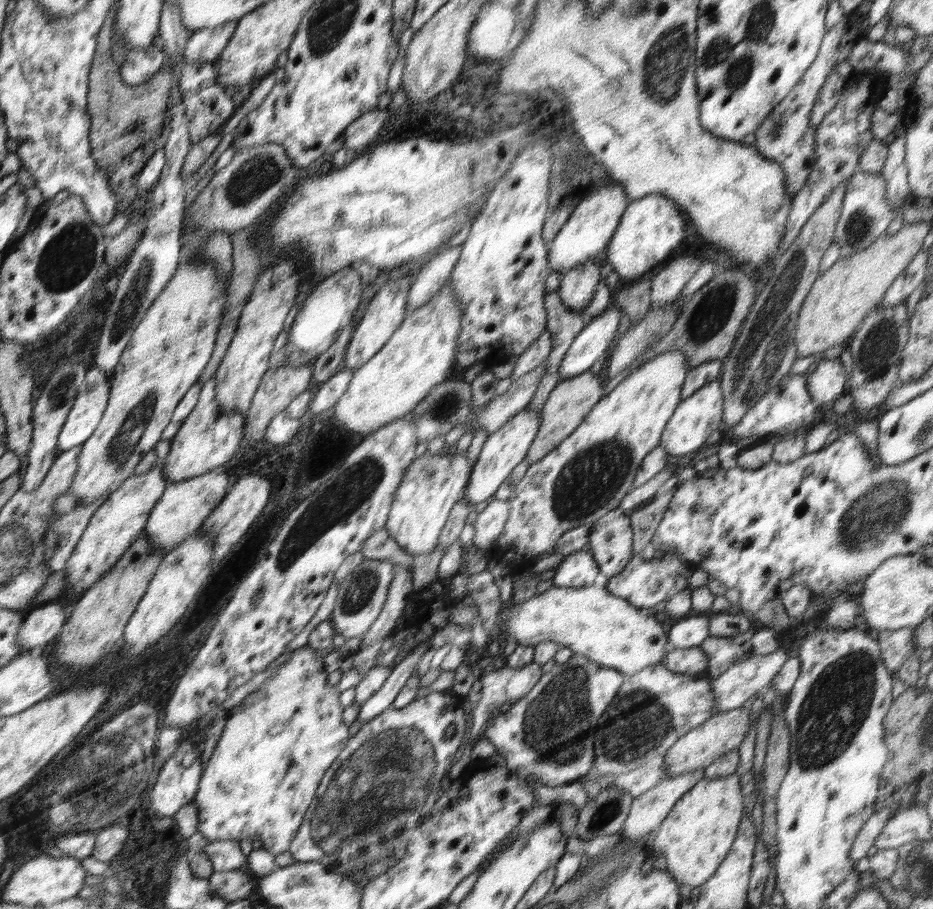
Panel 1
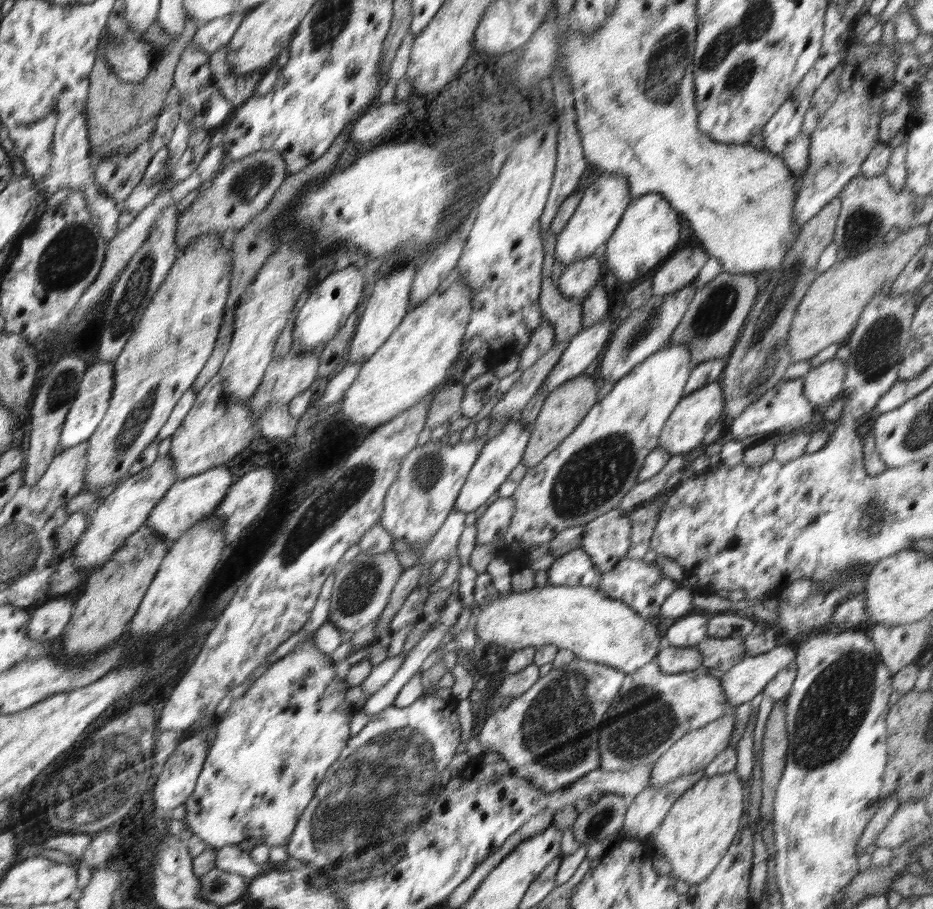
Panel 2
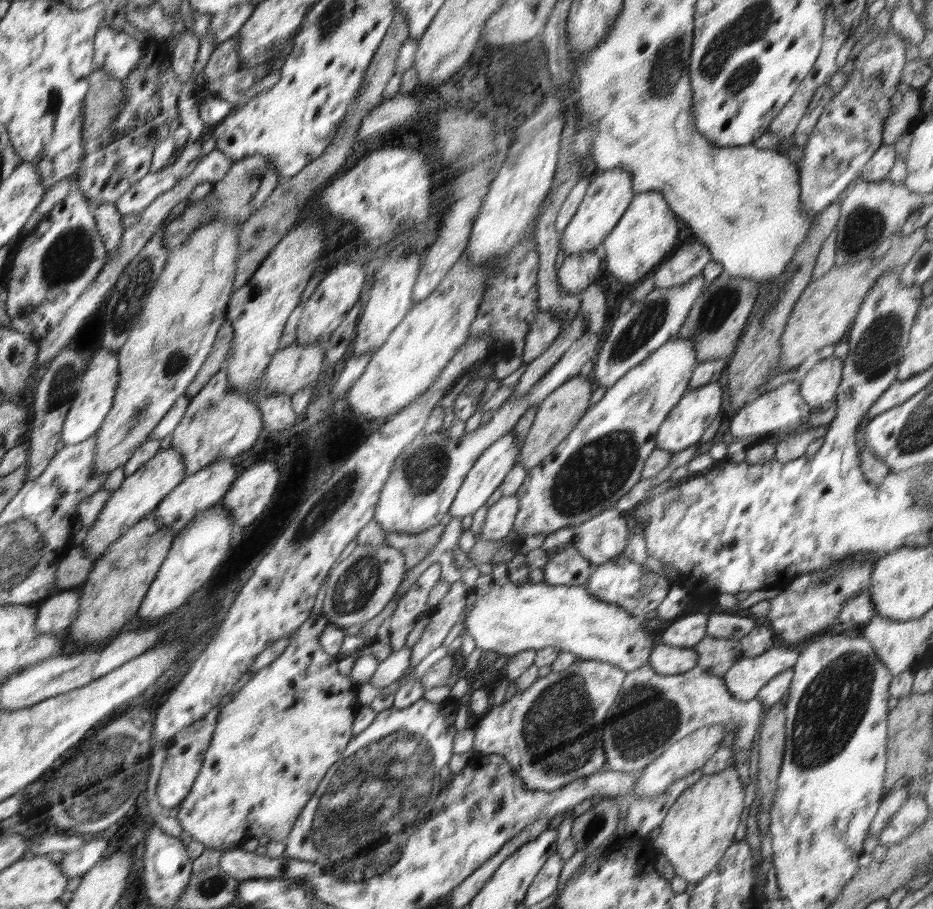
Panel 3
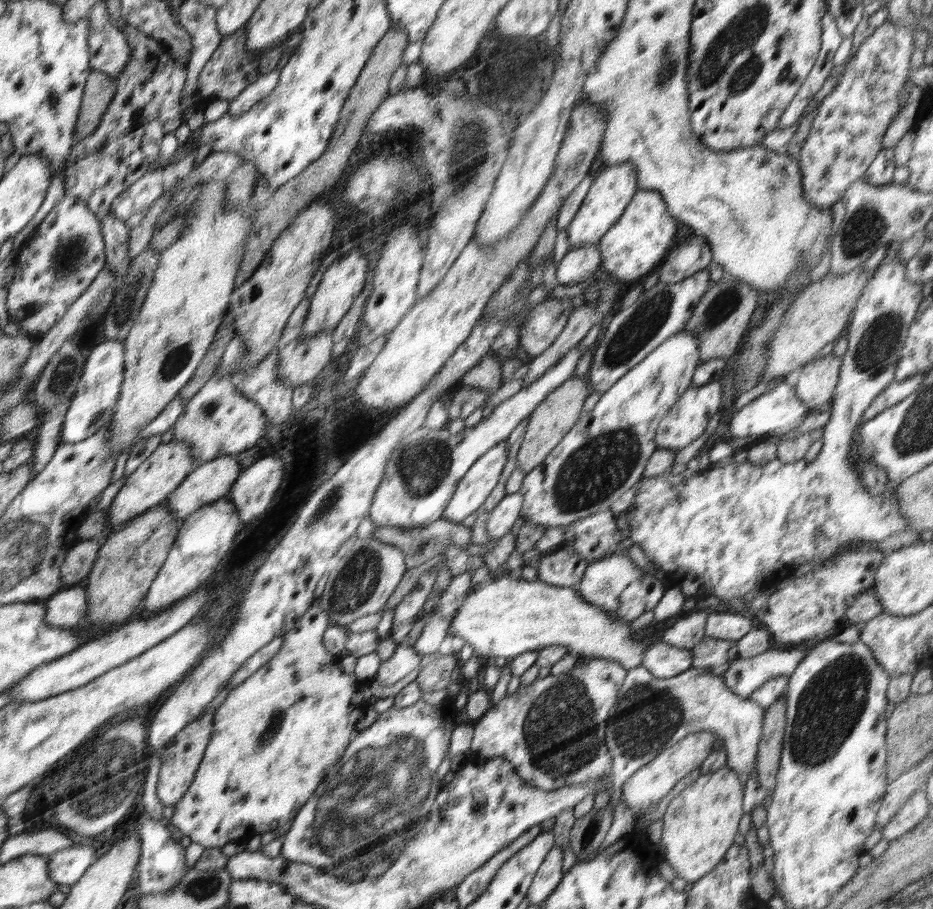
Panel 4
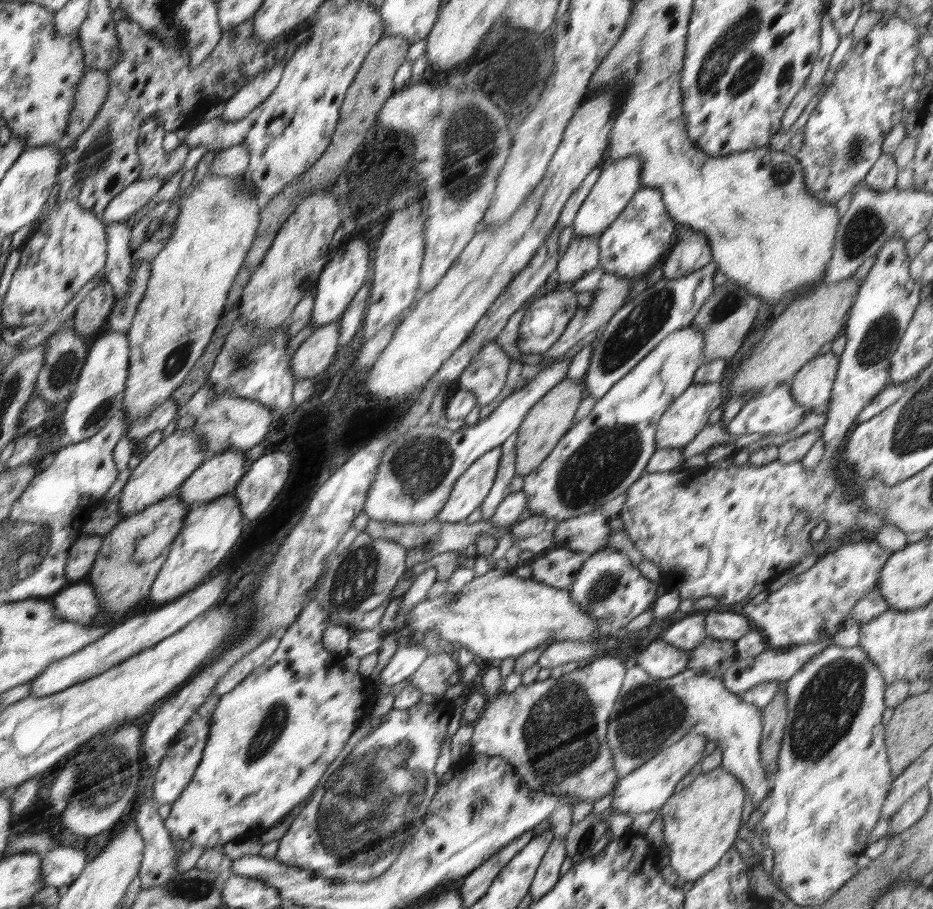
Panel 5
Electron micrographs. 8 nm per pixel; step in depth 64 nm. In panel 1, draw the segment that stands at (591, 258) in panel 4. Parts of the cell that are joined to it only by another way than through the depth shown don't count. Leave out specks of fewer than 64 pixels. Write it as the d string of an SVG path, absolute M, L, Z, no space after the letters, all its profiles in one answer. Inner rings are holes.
M593 260L579 264L578 267L571 268L567 273L562 274L557 291L564 308L583 314L600 280L599 265Z

